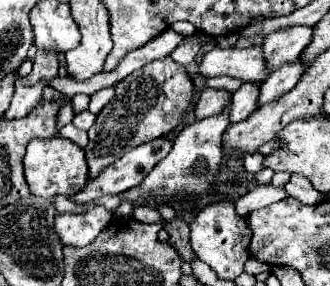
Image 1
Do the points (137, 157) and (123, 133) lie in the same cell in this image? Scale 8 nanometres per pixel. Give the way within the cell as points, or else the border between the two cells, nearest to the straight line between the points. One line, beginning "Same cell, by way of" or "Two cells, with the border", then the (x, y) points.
Two cells, with the border (89, 178), (98, 176), (106, 166), (119, 160), (119, 157), (125, 156), (126, 152), (130, 152), (132, 148), (150, 142), (150, 140), (167, 137)

